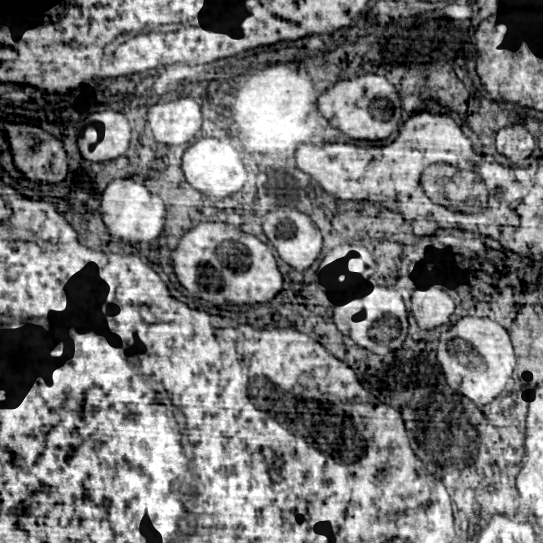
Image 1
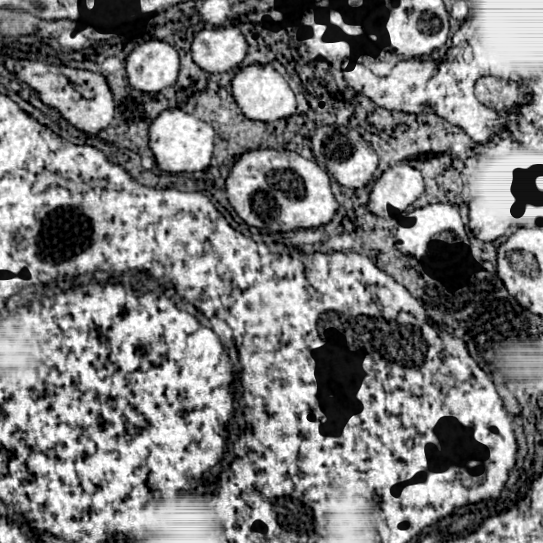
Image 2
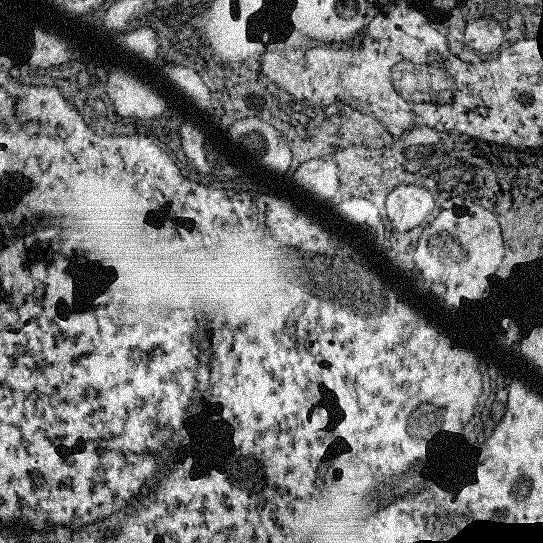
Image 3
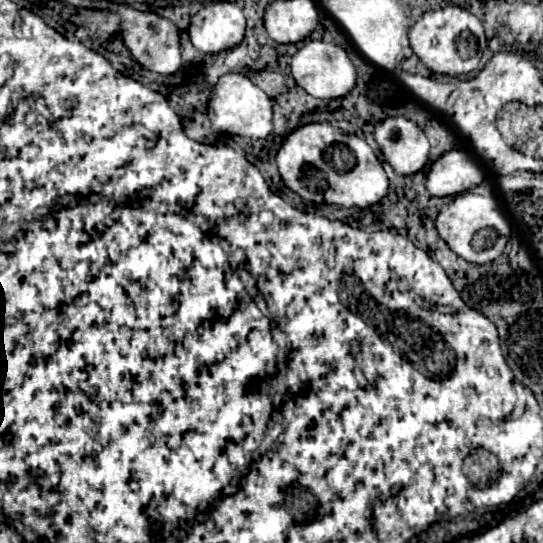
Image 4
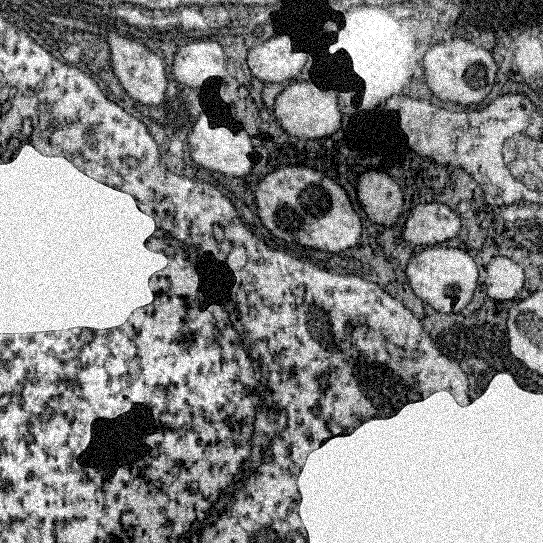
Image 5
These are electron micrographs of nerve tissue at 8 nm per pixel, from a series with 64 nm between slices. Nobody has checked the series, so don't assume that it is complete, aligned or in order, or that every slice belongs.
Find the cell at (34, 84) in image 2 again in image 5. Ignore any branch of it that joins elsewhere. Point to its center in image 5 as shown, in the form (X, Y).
(141, 75)

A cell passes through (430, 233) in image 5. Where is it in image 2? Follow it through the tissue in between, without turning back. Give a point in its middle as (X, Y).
(402, 185)

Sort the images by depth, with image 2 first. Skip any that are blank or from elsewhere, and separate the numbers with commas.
2, 3, 1, 4, 5

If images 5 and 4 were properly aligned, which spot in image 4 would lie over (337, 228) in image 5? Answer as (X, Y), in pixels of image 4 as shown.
(368, 184)

